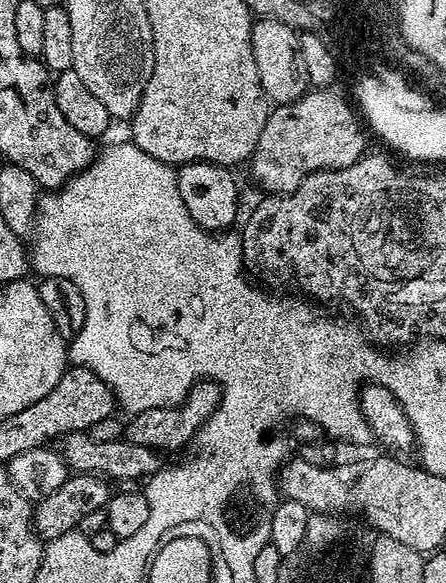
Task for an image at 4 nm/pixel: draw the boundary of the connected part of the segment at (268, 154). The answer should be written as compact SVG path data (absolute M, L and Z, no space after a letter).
M316 87L305 92L304 96L296 101L277 104L269 112L266 123L262 127L262 135L258 135L256 149L250 158L252 177L265 189L263 191L265 194L293 193L302 183L302 179L329 169L345 169L365 156L366 150L369 148L369 146L367 147L368 141L364 138L365 122L347 96L344 98L342 94L331 93L332 91L328 87Z

